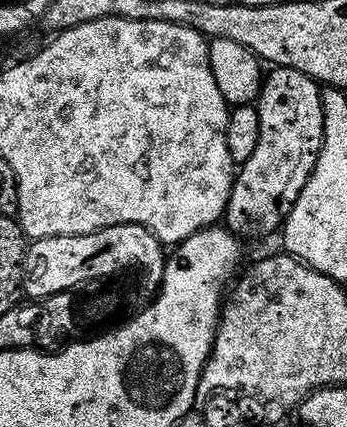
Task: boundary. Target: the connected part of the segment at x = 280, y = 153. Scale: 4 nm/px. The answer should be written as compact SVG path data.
M275 68L266 75L263 83L263 91L259 93L259 101L257 109L259 109L259 139L255 142L255 151L247 158L247 163L242 163L241 169L238 171L235 187L231 193L231 199L227 205L227 213L225 215L226 229L234 232L236 235L244 236L248 234L251 238L267 238L270 234L278 235L284 222L287 221L291 215L291 209L297 204L297 200L301 196L301 192L305 192L305 184L309 184L312 172L315 171L315 165L319 159L319 153L323 147L323 137L325 136L325 116L323 115L323 90L320 83L316 82L314 78L305 76L296 70L284 70L282 68Z

